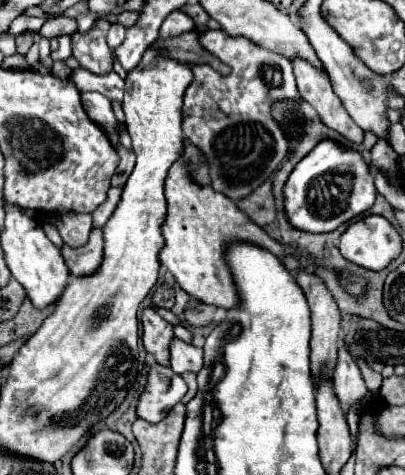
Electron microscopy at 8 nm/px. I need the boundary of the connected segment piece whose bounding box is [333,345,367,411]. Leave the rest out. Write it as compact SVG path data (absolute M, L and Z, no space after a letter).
M343 345L339 347L339 355L337 355L337 365L333 371L333 383L335 383L335 393L341 401L343 411L349 409L351 403L361 403L367 387L363 383L361 371L355 363L355 359L351 359L351 353L347 353L347 349L343 349Z

